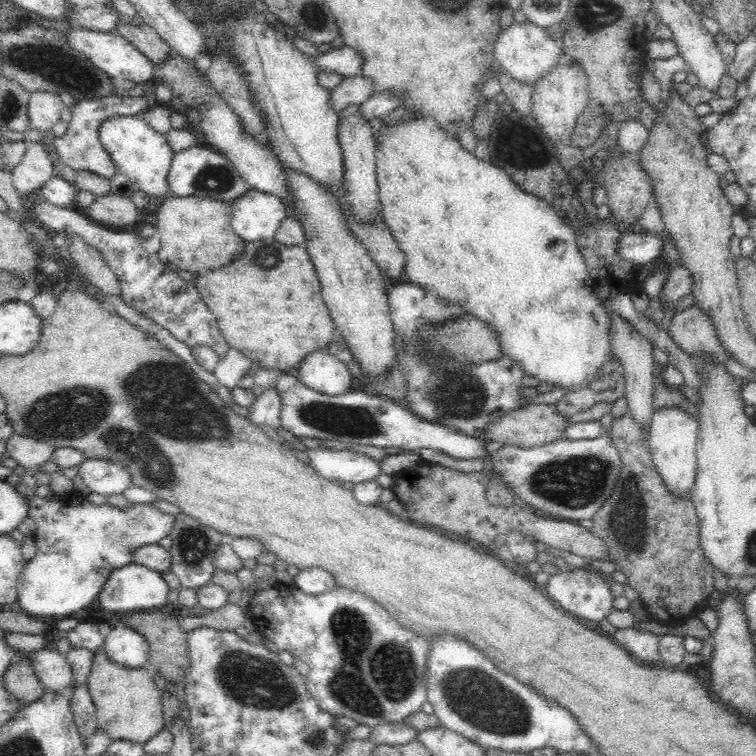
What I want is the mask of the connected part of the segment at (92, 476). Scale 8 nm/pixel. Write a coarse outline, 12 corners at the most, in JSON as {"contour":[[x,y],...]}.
{"contour":[[85,459],[78,474],[90,492],[109,496],[132,486],[128,469]]}

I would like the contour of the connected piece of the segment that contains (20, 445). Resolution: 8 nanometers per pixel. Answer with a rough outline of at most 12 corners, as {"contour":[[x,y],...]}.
{"contour":[[12,433],[6,456],[35,471],[56,448],[32,435]]}

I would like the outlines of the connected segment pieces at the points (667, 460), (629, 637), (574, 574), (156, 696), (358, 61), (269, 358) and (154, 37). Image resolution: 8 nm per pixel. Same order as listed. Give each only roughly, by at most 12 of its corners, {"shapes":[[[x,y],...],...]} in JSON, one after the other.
{"shapes":[[[680,406],[652,413],[647,440],[668,491],[695,484],[698,421]],[[632,627],[611,637],[638,662],[660,661],[658,635]],[[557,569],[542,588],[576,618],[613,609],[610,574]],[[94,651],[86,685],[108,740],[165,728],[149,667]],[[350,46],[312,57],[316,71],[360,73],[364,55]],[[246,243],[194,284],[229,346],[286,372],[335,325],[304,245]],[[119,16],[114,32],[159,65],[172,48],[146,23]]]}

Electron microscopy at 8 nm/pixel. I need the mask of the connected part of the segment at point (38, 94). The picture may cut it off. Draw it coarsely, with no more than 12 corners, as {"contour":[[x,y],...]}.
{"contour":[[36,91],[28,100],[30,128],[50,131],[67,106],[58,93]]}

